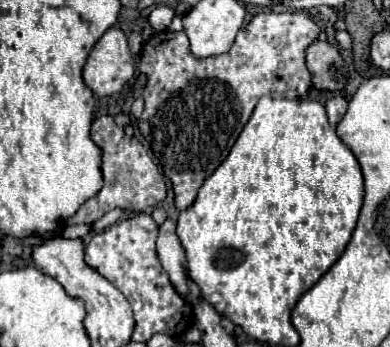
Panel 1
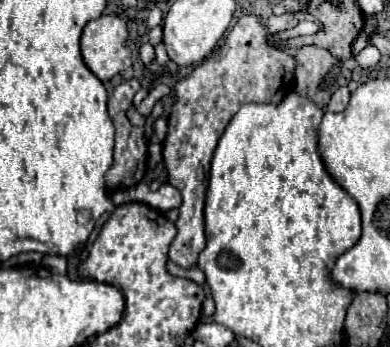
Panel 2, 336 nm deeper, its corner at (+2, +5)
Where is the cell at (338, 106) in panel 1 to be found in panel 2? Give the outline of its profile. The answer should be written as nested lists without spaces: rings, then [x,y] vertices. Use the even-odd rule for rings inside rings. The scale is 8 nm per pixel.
[[[343,86],[343,88],[339,88],[339,90],[331,96],[331,100],[329,100],[329,104],[327,104],[327,110],[329,110],[329,112],[343,112],[347,104],[349,104],[349,90]]]

